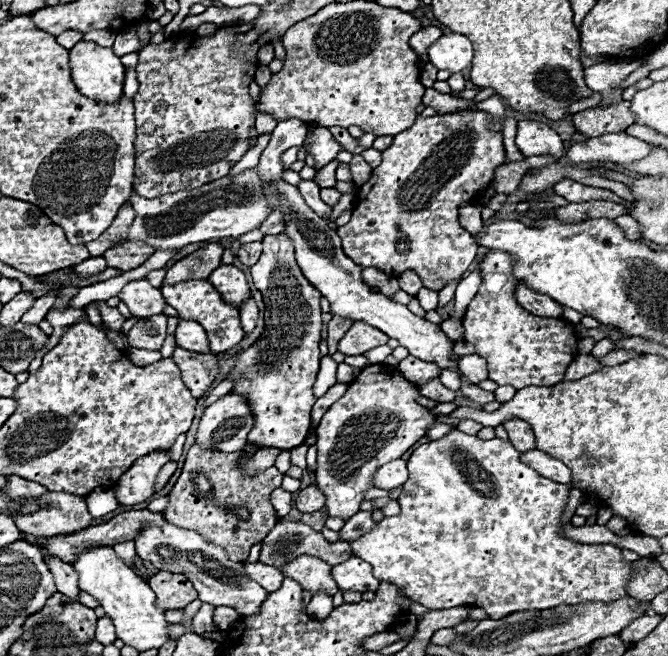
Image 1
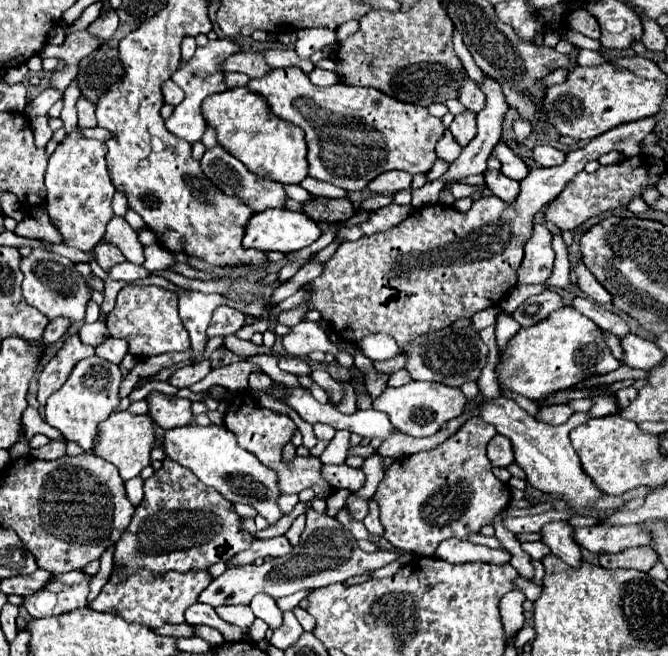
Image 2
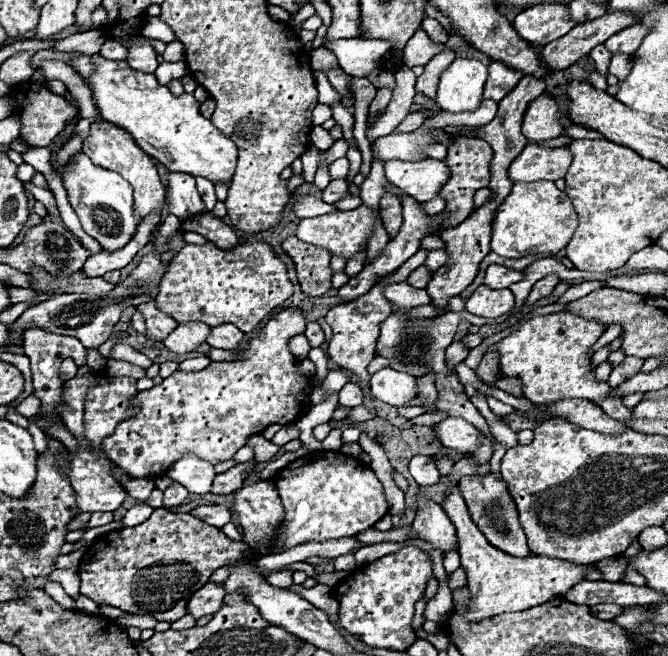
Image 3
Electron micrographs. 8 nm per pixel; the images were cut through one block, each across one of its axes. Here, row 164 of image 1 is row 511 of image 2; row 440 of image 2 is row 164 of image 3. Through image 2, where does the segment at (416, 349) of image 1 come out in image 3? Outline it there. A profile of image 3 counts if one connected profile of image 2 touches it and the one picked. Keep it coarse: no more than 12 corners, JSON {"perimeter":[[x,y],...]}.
{"perimeter":[[94,58],[98,110],[170,172],[232,184],[238,148],[154,74]]}

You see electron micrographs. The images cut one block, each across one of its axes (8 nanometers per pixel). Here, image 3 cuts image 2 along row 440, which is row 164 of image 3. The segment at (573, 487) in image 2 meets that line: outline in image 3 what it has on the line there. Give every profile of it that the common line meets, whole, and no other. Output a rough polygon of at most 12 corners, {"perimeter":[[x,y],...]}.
{"perimeter":[[526,144],[510,164],[512,182],[560,180],[570,150]]}

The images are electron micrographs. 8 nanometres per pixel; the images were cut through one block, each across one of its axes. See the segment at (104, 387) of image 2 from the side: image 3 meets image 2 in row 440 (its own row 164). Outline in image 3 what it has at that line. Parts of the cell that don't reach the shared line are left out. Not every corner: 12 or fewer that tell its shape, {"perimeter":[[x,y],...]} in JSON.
{"perimeter":[[86,154],[62,170],[70,206],[110,254],[136,234],[132,186]]}

